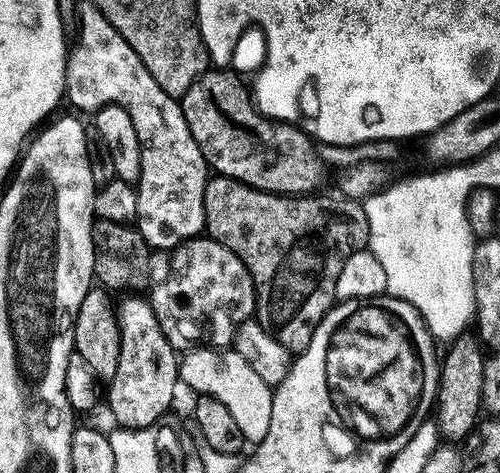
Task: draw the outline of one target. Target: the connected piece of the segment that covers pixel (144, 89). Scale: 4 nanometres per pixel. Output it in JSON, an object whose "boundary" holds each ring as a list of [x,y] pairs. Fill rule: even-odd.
{"boundary":[[[79,30],[76,35],[76,42],[69,52],[66,60],[66,93],[65,98],[70,99],[74,107],[79,107],[82,111],[93,113],[99,111],[101,107],[122,107],[128,117],[132,117],[132,125],[136,129],[136,135],[139,137],[142,146],[142,159],[206,159],[204,153],[200,153],[200,145],[196,145],[196,137],[188,129],[188,121],[184,121],[182,104],[179,100],[172,98],[160,85],[156,85],[156,80],[148,69],[144,69],[144,61],[136,57],[133,51],[131,55],[108,55],[108,47],[98,45],[96,39],[84,39],[84,32]]]}

